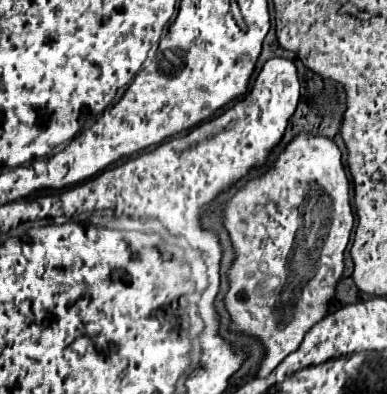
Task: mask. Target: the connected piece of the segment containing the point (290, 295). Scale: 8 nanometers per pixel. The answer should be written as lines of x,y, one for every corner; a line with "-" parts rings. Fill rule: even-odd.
308,134
296,136
290,142
290,146
278,156
278,160
274,162
274,166
272,166
270,172
262,174
260,178
252,178
242,190
236,192
236,196
230,202
226,202
224,226
230,232
230,238
232,238
232,244
234,244
234,250
236,250
236,260
234,260
234,264
232,264
230,272
228,272
228,276
230,276
230,292
226,294
226,308
228,308
230,316
232,316
232,330
240,330
240,332
252,334
258,340
262,340
262,344
266,346
266,358
262,362
262,370
258,370
258,376
266,376
290,352
294,352
300,346
304,334
320,318
324,318
324,314
328,310
328,302
334,296
334,286
338,284
338,280
342,276
342,270
344,270
344,248
346,248
346,244
350,240
350,232
352,232
352,226
354,226
354,216
352,216
352,208
350,208
350,182
346,178
338,146
332,140
324,138
324,136
318,136
318,138
316,136
308,136

